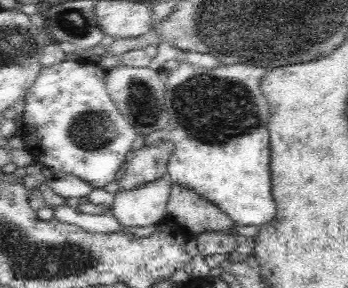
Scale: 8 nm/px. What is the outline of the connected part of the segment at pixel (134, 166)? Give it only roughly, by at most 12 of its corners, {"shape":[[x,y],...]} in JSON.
{"shape":[[169,142],[143,145],[118,177],[137,191],[168,174]]}

